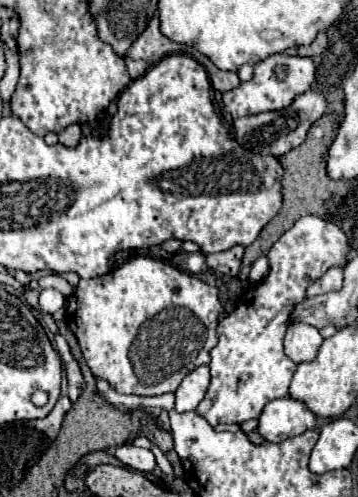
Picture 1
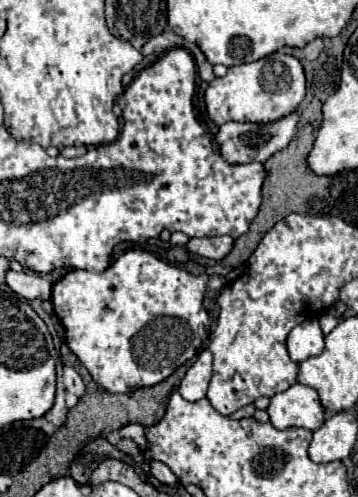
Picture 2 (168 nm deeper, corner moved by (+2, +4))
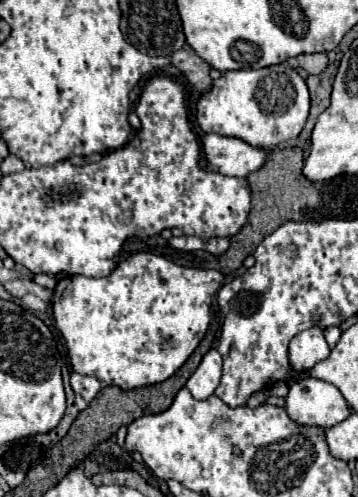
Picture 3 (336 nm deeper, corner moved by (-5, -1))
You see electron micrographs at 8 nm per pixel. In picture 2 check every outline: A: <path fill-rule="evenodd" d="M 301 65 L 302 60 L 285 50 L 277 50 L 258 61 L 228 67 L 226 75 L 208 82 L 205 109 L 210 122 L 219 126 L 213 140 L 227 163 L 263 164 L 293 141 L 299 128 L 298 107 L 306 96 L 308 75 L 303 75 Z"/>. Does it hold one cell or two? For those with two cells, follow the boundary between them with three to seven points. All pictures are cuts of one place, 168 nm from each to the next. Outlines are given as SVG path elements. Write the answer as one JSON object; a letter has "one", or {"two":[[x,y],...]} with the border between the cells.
{"A":{"two":[[297,112],[293,111],[272,122],[228,120],[219,126]]}}

